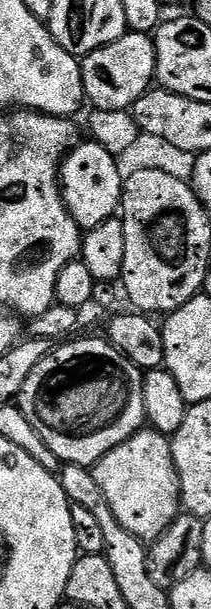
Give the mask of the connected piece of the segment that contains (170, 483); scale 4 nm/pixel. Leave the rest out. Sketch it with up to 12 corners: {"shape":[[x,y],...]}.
{"shape":[[142,428],[92,470],[111,515],[153,542],[182,512],[170,438]]}

